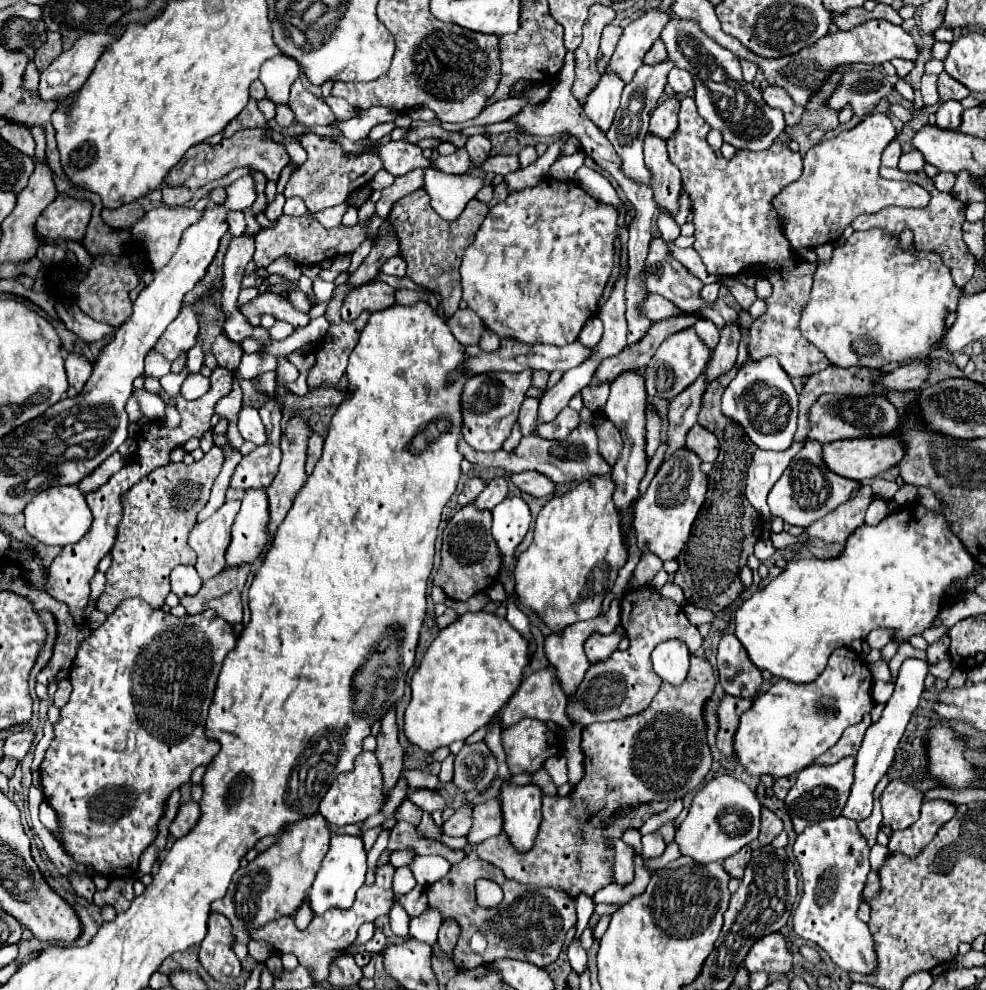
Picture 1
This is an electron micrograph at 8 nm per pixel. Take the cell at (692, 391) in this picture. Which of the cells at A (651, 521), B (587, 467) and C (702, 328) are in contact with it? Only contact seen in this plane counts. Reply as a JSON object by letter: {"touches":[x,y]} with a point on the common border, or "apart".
{"A":{"touches":[674,451]},"B":"apart","C":"apart"}

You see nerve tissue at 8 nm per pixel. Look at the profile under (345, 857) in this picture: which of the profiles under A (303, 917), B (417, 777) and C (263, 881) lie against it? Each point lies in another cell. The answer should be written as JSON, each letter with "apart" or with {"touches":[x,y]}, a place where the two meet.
{"A":{"touches":[310,906]},"B":"apart","C":{"touches":[320,866]}}

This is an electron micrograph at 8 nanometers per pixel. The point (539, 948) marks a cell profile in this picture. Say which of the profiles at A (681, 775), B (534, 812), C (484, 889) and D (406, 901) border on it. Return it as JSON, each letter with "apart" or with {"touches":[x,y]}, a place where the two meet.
{"A":{"touches":[517,880]},"B":"apart","C":{"touches":[498,884]},"D":{"touches":[426,895]}}

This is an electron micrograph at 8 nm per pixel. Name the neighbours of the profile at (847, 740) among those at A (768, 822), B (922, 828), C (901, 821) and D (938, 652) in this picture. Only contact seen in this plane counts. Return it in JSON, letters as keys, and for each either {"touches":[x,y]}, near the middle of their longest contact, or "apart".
{"A":"apart","B":"apart","C":"apart","D":"apart"}

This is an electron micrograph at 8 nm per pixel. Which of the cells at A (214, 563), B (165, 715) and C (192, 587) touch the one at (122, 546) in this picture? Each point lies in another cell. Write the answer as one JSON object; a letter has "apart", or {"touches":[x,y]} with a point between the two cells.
{"A":{"touches":[191,546]},"B":{"touches":[141,599]},"C":{"touches":[172,571]}}

